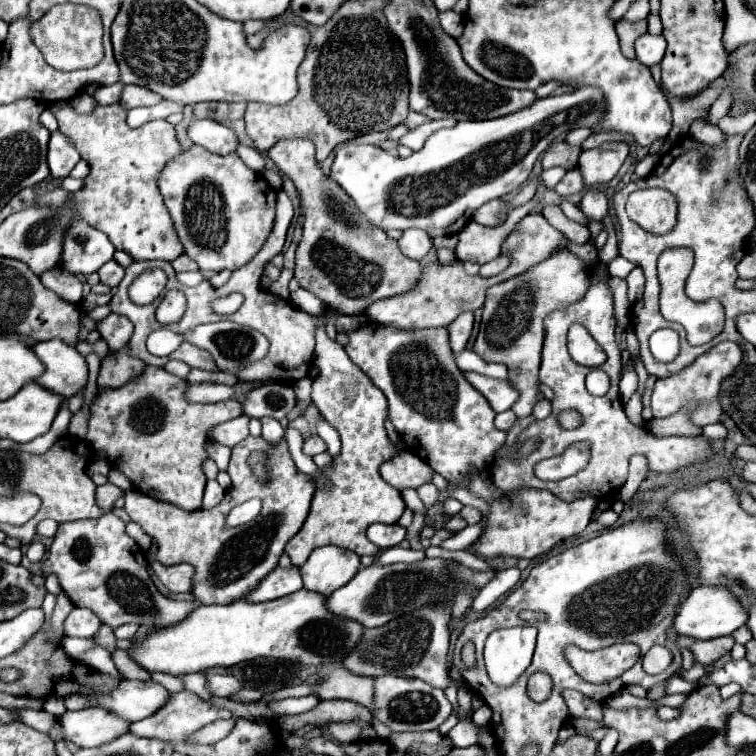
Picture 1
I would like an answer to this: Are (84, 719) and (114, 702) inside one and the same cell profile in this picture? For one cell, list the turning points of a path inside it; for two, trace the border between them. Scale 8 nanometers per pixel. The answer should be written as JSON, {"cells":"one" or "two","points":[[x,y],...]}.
{"cells":"two","points":[[67,711],[79,711],[93,706],[100,706],[106,708],[108,711],[114,712],[116,715],[122,716],[124,719],[130,720],[132,723]]}

